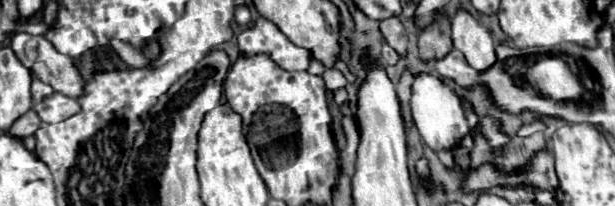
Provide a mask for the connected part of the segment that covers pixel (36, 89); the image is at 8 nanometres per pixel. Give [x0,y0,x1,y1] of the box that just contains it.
[31,76,53,102]

